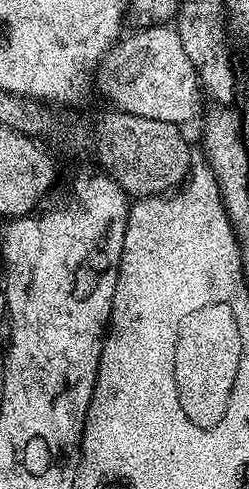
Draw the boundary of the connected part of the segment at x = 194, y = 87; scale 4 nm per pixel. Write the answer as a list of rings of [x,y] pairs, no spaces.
[[[173,25],[147,26],[127,33],[119,41],[96,71],[96,90],[103,94],[111,103],[111,107],[122,110],[132,116],[144,116],[144,120],[164,120],[168,124],[185,127],[194,117],[201,115],[204,110],[202,98],[204,91],[198,80],[198,73],[188,60],[188,52],[184,52],[184,44],[180,44],[180,36]]]

